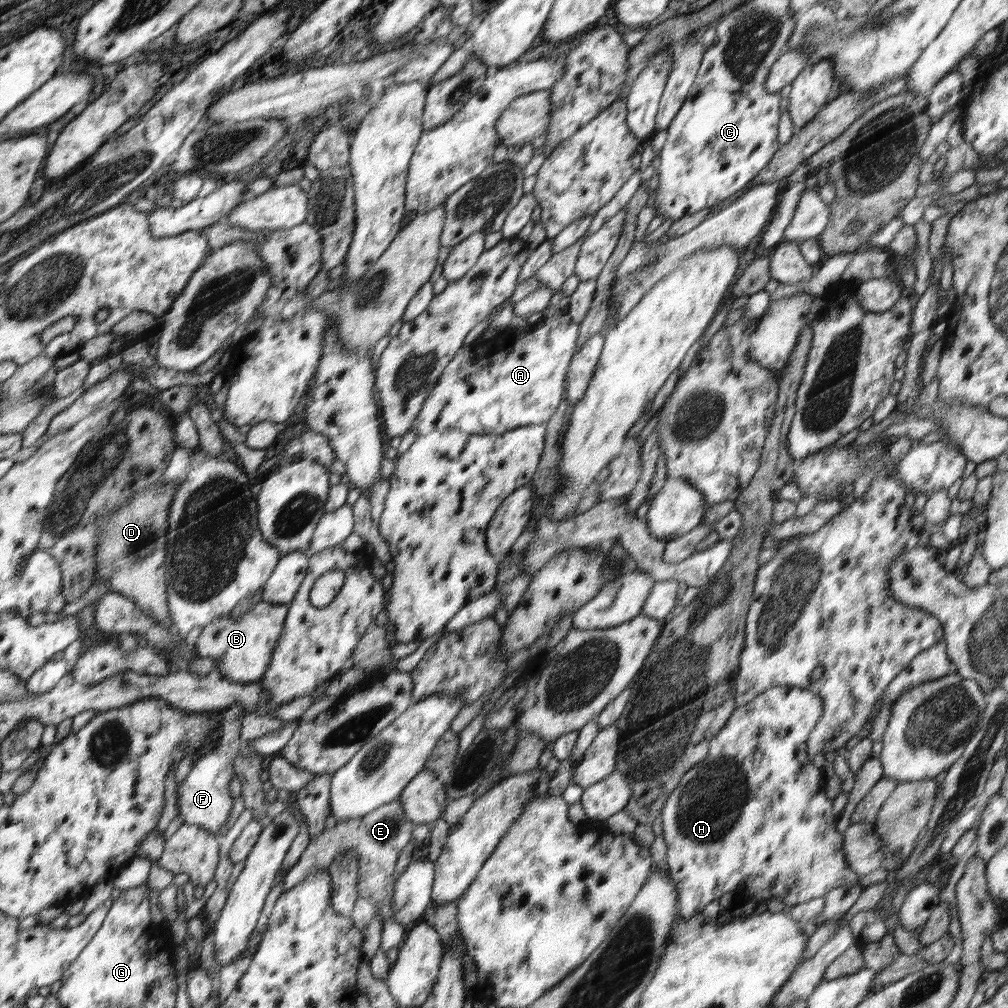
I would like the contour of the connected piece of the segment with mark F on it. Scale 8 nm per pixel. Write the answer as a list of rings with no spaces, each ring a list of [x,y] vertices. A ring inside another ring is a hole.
[[[242,705],[230,706],[230,709],[223,710],[220,720],[221,743],[218,750],[204,754],[196,764],[192,764],[186,779],[180,786],[176,786],[176,790],[179,790],[177,791],[177,808],[180,816],[183,817],[183,822],[200,826],[216,836],[218,836],[220,828],[224,826],[224,822],[228,820],[228,812],[232,810],[232,804],[234,804],[234,800],[228,798],[228,780],[234,776],[234,761],[240,750],[238,738],[240,738],[240,730],[242,730],[245,716],[246,709]]]

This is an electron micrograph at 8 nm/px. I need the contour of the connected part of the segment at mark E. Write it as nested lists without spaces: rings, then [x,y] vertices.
[[[397,799],[367,812],[364,816],[339,820],[334,827],[326,829],[322,836],[310,840],[307,848],[302,852],[302,856],[297,859],[288,872],[284,873],[282,880],[270,889],[266,897],[266,904],[264,904],[264,908],[260,912],[260,920],[258,920],[256,928],[252,931],[246,948],[234,962],[221,967],[219,999],[222,1002],[227,1000],[229,994],[236,989],[238,981],[245,975],[258,943],[263,939],[268,917],[272,914],[273,907],[279,896],[283,892],[294,888],[309,874],[319,870],[328,871],[327,868],[332,864],[334,857],[346,853],[346,851],[356,851],[358,853],[359,881],[357,882],[357,896],[359,898],[371,898],[377,909],[375,915],[381,916],[378,913],[378,908],[381,907],[381,902],[386,896],[386,885],[388,882],[393,881],[394,867],[400,852],[412,841],[411,836],[414,826],[413,822],[407,820],[402,804]]]

